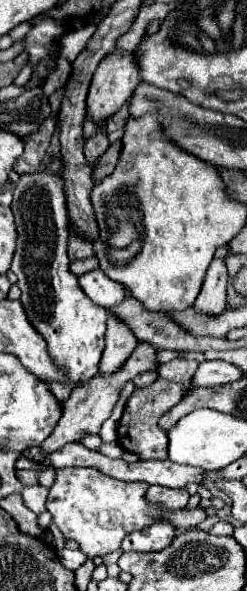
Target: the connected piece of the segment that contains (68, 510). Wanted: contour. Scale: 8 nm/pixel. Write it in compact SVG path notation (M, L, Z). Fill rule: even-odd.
M20 457L16 463L16 469L38 469L46 471L52 469L56 473L56 481L50 487L50 495L46 501L46 509L52 513L56 527L62 531L66 539L74 539L80 549L88 557L106 555L110 551L120 549L122 539L132 531L142 531L154 523L172 523L178 529L196 529L202 521L206 521L206 511L198 505L194 509L178 509L178 511L166 511L158 507L158 503L150 503L146 499L146 491L150 489L148 483L136 481L118 481L114 477L108 477L92 467L62 467L56 469L52 465L36 463L28 457Z

